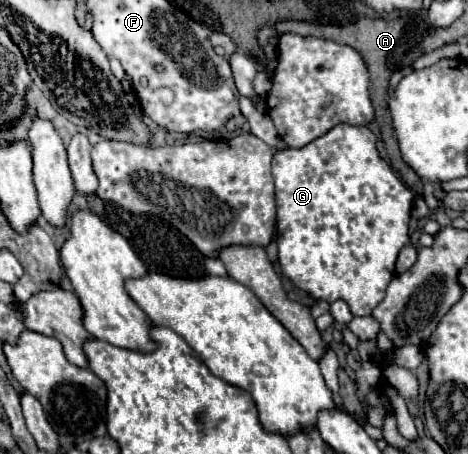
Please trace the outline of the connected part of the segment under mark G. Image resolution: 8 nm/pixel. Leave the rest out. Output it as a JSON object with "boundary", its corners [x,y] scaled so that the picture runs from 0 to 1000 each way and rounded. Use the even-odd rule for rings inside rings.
{"boundary":[[[716,275],[716,284],[703,284],[690,302],[677,302],[673,311],[656,315],[647,328],[605,328],[592,333],[583,346],[583,390],[588,390],[588,447],[592,447],[592,540],[596,540],[596,588],[600,601],[630,623],[639,637],[656,641],[673,659],[690,659],[699,667],[712,667],[720,659],[733,659],[750,689],[759,698],[793,694],[793,685],[818,663],[823,637],[831,619],[844,606],[844,570],[861,544],[878,540],[874,518],[874,478],[878,478],[878,452],[882,452],[882,421],[844,385],[835,363],[810,346],[810,333],[801,324],[801,293],[780,275]]]}

